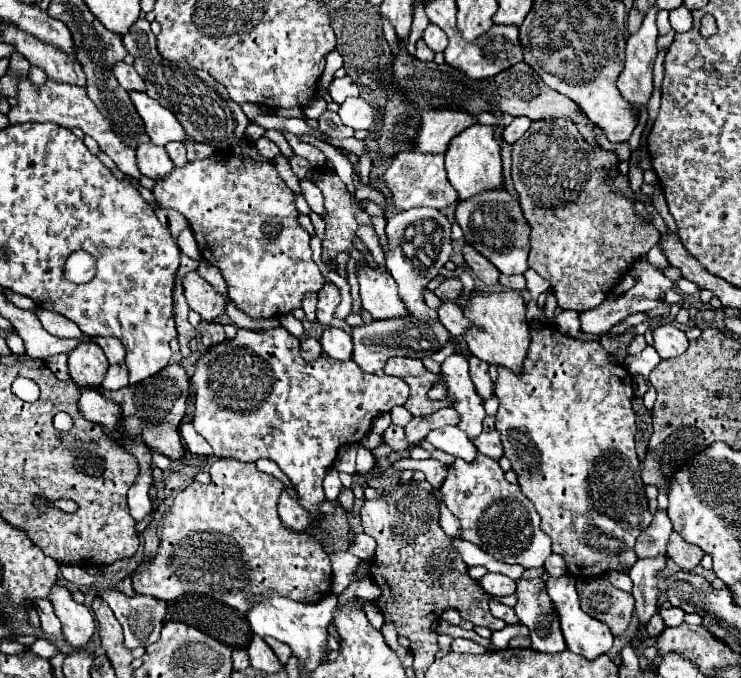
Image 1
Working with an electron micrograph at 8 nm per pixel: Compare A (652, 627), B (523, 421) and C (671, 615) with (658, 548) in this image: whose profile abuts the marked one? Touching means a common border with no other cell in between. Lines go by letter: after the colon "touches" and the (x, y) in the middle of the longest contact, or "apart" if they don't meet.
A: apart
B: touches (638, 536)
C: apart

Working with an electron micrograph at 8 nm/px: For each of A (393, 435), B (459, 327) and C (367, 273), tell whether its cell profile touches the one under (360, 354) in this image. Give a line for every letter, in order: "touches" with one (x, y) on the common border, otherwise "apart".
A: apart
B: touches (445, 328)
C: touches (393, 318)

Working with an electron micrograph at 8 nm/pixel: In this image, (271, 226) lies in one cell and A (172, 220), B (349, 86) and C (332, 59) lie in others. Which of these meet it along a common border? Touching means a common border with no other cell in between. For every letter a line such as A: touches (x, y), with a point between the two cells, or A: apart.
A: touches (178, 213)
B: apart
C: apart

